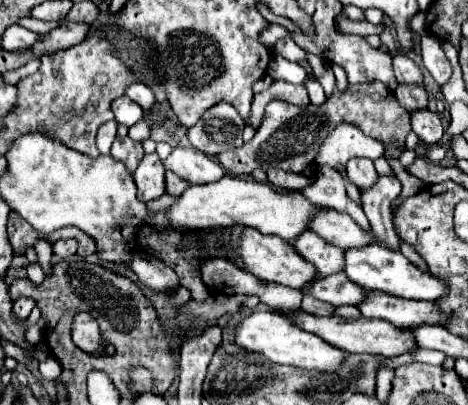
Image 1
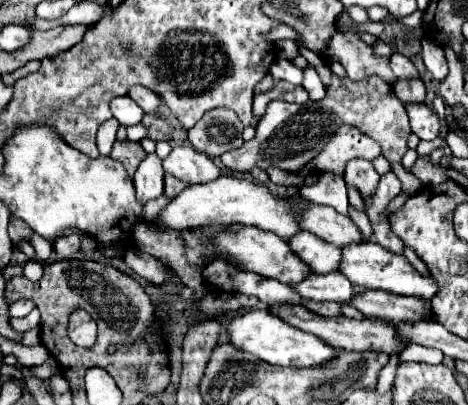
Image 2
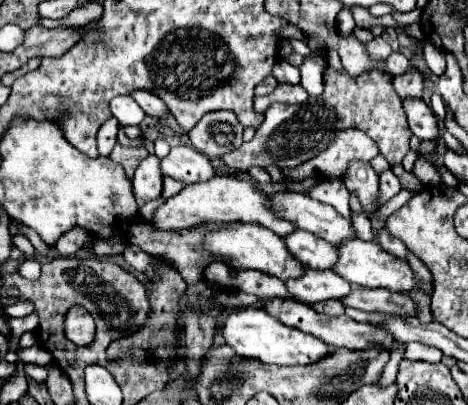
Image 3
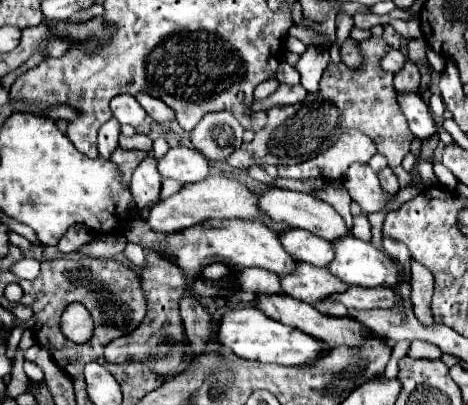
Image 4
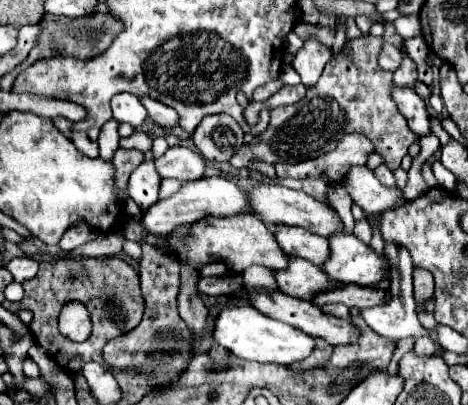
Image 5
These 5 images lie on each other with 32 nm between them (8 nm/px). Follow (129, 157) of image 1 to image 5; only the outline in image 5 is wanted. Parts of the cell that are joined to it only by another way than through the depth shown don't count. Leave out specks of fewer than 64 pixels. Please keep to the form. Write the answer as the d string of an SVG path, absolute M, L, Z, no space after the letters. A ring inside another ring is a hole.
M118 148L114 158L112 158L112 164L114 164L114 184L116 184L116 190L118 192L124 192L126 190L126 182L128 182L128 176L132 174L132 170L142 164L142 152L140 150L124 150L124 148Z

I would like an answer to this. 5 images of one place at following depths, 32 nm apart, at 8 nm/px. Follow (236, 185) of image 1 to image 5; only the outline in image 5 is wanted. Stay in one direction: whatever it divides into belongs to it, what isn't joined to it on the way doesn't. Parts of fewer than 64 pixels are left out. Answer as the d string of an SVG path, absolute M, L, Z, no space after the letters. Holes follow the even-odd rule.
M210 176L210 178L194 180L194 182L184 182L176 194L152 204L142 214L140 226L142 226L144 234L168 236L180 224L198 222L204 216L232 216L238 212L252 212L252 208L248 206L248 202L244 198L244 190L240 190L232 180L226 180L222 176Z

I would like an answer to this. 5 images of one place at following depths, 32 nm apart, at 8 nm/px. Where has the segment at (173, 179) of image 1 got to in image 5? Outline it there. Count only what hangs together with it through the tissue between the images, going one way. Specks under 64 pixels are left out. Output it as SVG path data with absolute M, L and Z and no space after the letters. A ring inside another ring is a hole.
M172 178L162 180L162 184L160 184L160 198L168 198L168 196L176 194L180 190L180 186L182 186L180 180L172 180Z

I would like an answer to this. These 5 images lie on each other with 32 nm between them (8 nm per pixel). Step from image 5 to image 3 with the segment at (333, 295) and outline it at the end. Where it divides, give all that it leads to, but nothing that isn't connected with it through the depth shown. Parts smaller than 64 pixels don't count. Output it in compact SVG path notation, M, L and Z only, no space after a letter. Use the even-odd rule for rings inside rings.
M352 288L348 296L344 296L341 302L346 307L356 308L366 312L378 310L388 314L414 314L416 304L406 296L398 292L388 292L388 288Z

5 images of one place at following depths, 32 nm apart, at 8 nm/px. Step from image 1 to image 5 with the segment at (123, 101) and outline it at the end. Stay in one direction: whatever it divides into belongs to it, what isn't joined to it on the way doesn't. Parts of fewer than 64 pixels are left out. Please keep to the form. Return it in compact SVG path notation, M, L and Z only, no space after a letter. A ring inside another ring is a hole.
M120 92L112 96L112 114L118 122L128 122L134 128L138 128L148 116L140 98L128 92Z

